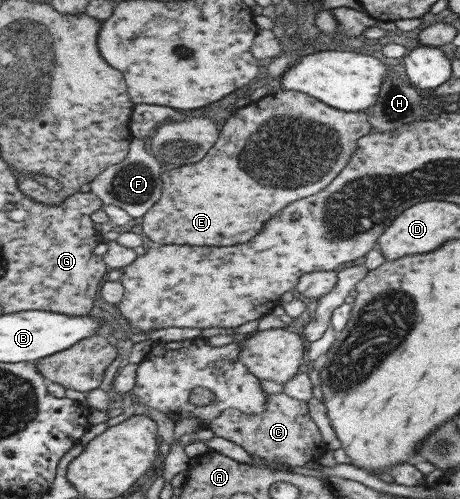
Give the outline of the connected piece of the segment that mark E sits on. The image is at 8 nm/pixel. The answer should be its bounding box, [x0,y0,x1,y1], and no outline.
[143,90,372,247]

